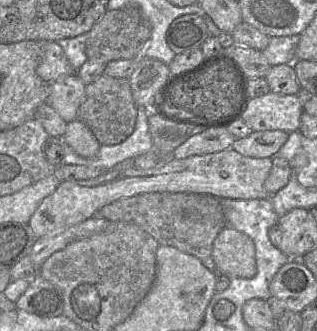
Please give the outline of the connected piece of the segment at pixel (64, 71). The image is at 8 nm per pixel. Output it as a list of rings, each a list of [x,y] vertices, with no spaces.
[[[57,41],[43,45],[42,58],[36,68],[37,75],[46,83],[76,73]]]

